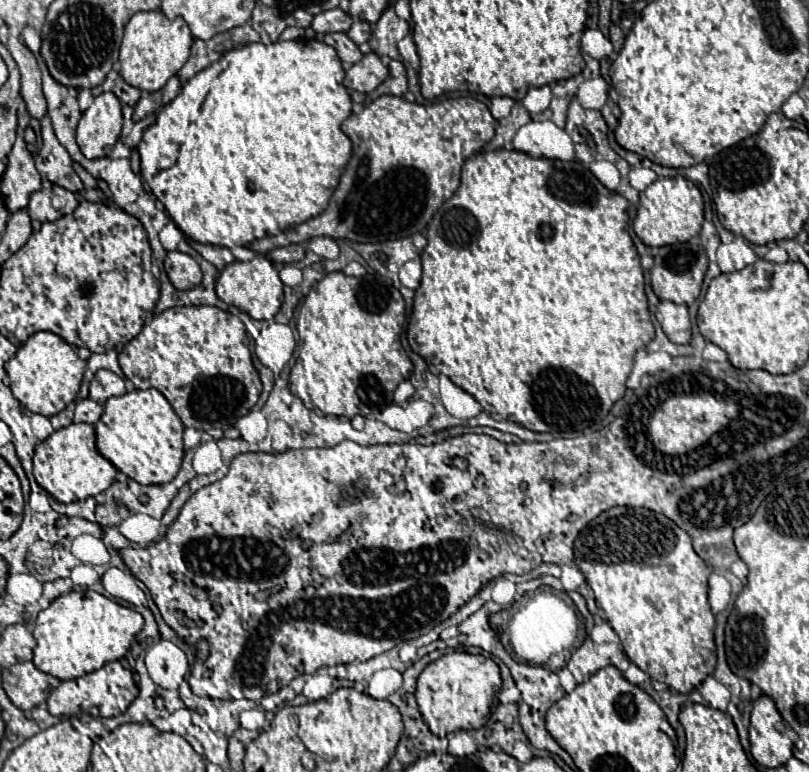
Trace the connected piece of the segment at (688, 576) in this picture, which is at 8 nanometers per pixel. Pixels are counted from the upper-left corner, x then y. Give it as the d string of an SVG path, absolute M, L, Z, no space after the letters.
M616 506L616 508L610 508L606 512L602 512L600 516L596 516L576 538L574 542L574 562L576 566L582 570L582 574L586 576L586 582L590 584L594 596L596 596L596 602L602 606L604 610L604 616L606 620L610 622L610 626L614 628L614 632L618 634L620 642L622 642L622 648L628 656L630 662L634 662L640 670L644 670L652 680L660 680L664 684L668 684L672 690L676 692L682 692L682 694L688 694L692 692L694 688L698 688L706 676L710 676L714 672L714 666L716 666L716 646L714 646L714 626L716 626L716 620L714 620L714 614L710 612L710 606L708 606L708 598L706 598L706 592L708 592L708 576L712 572L712 568L694 552L692 548L692 538L688 532L684 532L682 528L678 528L670 518L666 518L664 514L656 514L648 508L628 508L628 506Z

